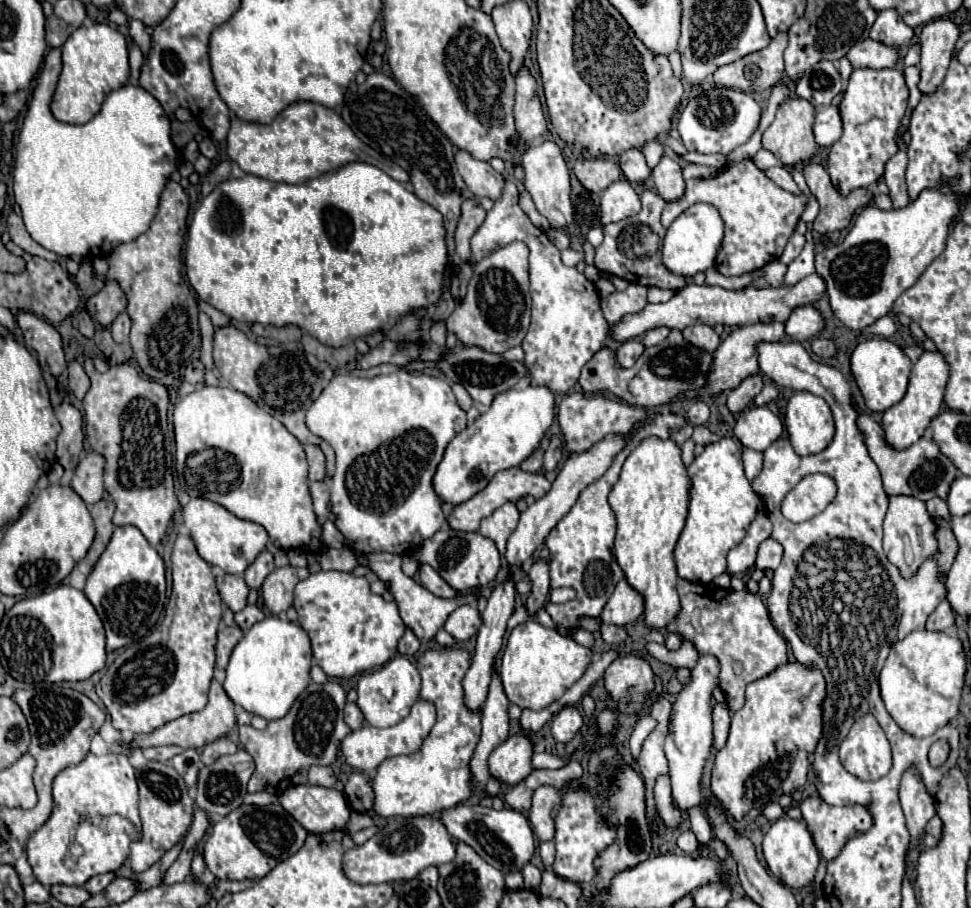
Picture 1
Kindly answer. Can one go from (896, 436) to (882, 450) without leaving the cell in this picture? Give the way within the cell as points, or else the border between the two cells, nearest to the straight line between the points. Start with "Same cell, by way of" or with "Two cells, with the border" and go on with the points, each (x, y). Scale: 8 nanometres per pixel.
Two cells, with the border (880, 424), (885, 431), (885, 440), (899, 450), (904, 450), (916, 444), (927, 434)

